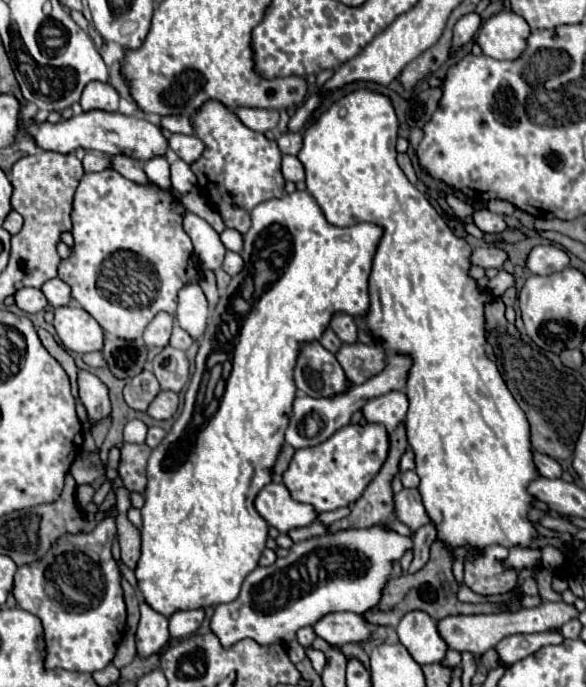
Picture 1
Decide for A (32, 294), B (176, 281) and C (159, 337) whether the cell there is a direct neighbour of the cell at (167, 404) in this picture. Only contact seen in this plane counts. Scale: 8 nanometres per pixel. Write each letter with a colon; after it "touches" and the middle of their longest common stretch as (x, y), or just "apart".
A: apart
B: apart
C: apart

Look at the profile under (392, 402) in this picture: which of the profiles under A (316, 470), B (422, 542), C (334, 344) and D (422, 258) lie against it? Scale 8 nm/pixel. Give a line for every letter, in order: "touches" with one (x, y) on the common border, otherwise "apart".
A: touches (380, 423)
B: apart
C: apart
D: touches (408, 405)

